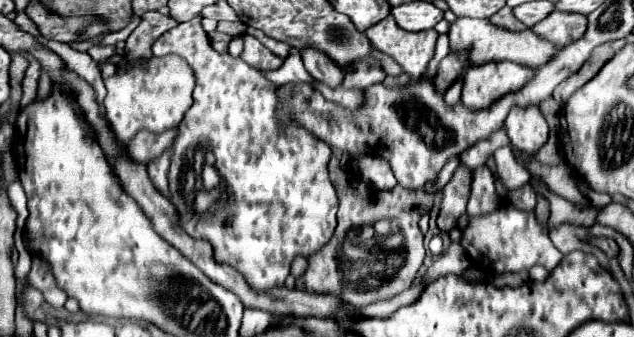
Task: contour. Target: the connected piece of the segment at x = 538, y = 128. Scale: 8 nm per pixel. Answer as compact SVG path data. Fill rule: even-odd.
M536 105L514 107L508 113L504 127L512 145L528 153L534 153L548 141L548 123Z

